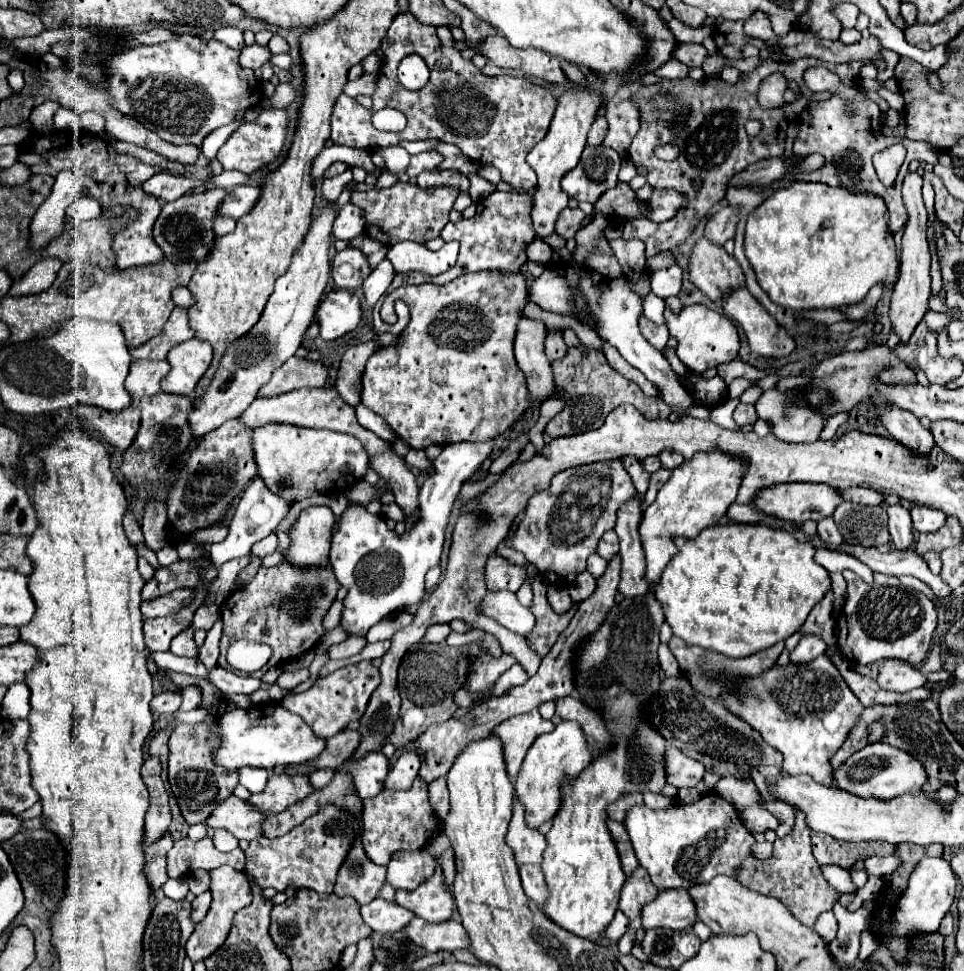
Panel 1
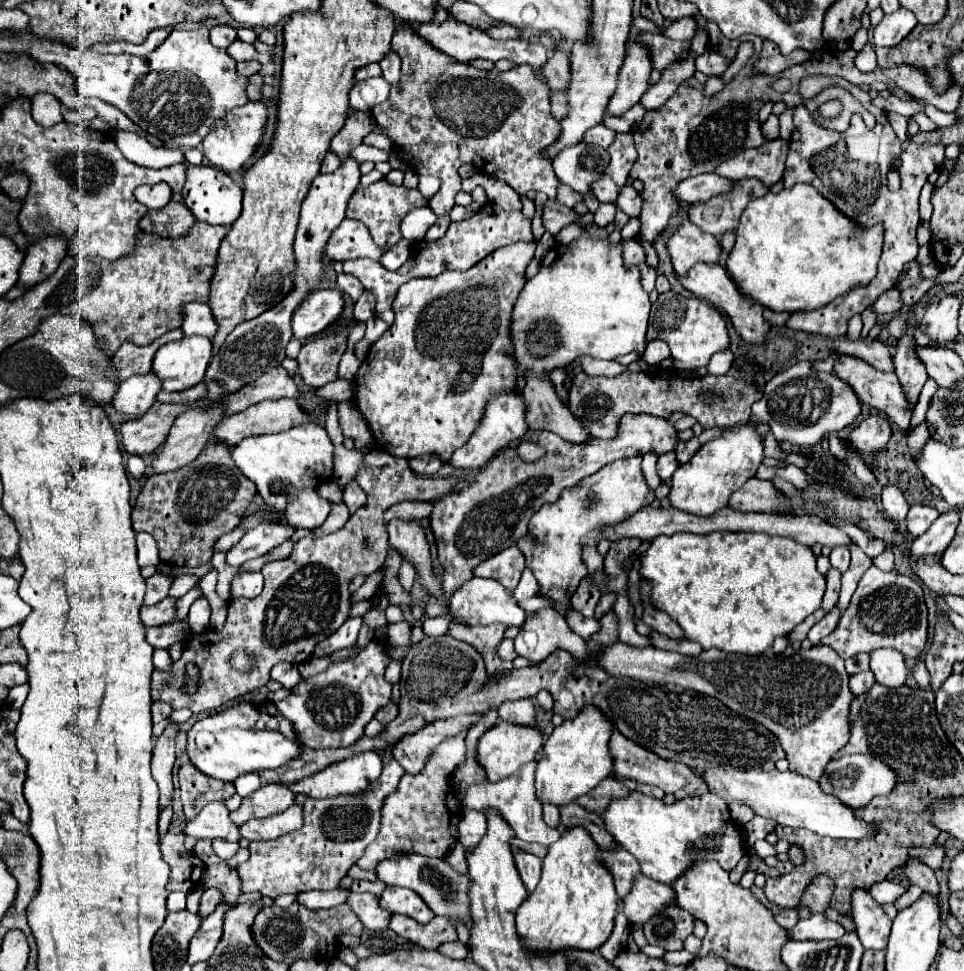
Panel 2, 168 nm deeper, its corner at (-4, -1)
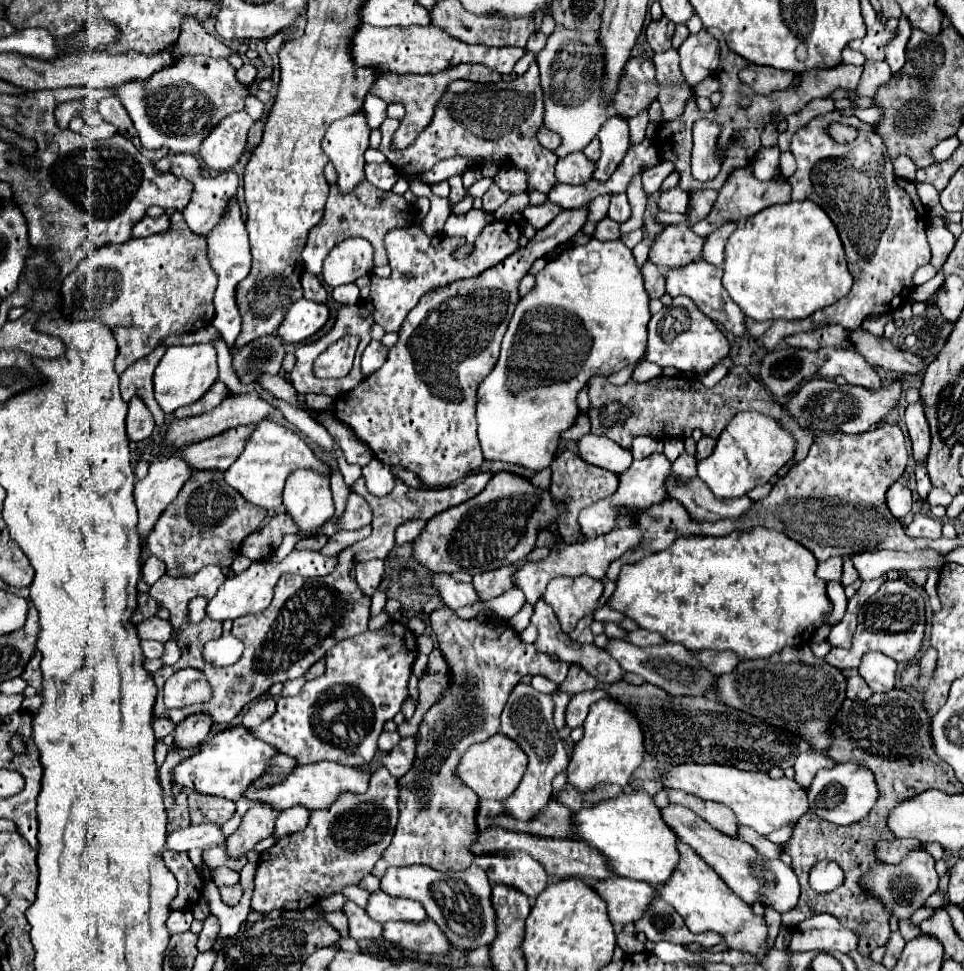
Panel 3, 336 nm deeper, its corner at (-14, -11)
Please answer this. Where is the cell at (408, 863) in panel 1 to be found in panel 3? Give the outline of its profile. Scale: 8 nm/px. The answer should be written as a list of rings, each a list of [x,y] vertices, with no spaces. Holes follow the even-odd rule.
[[[423,864],[389,868],[381,878],[381,890],[391,896],[421,902],[427,910],[427,916],[435,924],[439,924],[439,928],[445,932],[451,944],[459,950],[487,946],[497,934],[493,924],[495,912],[491,908],[491,886],[487,874],[477,864],[471,864],[467,870],[445,874]]]

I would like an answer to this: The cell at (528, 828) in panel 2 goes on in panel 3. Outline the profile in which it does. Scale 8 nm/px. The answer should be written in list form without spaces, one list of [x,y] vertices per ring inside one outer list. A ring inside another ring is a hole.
[[[517,684],[513,692],[509,694],[509,700],[503,708],[501,714],[501,732],[513,740],[525,750],[529,756],[529,766],[527,774],[523,776],[519,788],[503,800],[503,812],[519,822],[529,822],[533,820],[551,800],[551,780],[567,768],[567,752],[557,736],[557,728],[553,724],[553,700],[551,694],[541,694],[533,686]]]

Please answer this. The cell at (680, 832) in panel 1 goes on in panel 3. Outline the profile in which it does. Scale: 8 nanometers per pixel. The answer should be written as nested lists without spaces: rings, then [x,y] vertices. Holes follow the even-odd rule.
[[[641,790],[599,802],[595,808],[575,812],[575,838],[603,852],[619,876],[643,880],[657,888],[671,878],[681,860],[677,850],[679,838],[675,838],[675,832],[663,820],[653,798]]]

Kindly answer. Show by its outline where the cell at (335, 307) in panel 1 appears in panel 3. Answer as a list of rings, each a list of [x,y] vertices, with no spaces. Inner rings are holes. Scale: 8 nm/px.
[[[301,298],[287,310],[287,316],[283,324],[277,328],[277,332],[279,336],[283,336],[285,342],[301,344],[309,336],[317,334],[327,324],[329,316],[331,316],[331,310],[327,304]]]

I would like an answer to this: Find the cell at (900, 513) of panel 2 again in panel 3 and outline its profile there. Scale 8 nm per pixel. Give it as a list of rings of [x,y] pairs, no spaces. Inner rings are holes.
[[[895,482],[889,490],[887,490],[887,506],[891,510],[891,514],[895,518],[905,518],[909,512],[911,512],[911,504],[913,504],[913,498],[911,498],[911,490],[901,484],[901,482]]]

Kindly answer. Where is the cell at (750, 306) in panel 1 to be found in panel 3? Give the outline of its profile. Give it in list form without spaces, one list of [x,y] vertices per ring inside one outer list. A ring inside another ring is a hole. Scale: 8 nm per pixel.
[[[695,260],[695,264],[689,264],[687,268],[679,268],[679,270],[667,270],[665,278],[667,278],[667,292],[671,296],[689,296],[697,308],[709,316],[711,320],[715,320],[717,324],[721,324],[727,332],[733,332],[735,336],[747,336],[747,326],[745,326],[745,316],[743,312],[737,308],[737,304],[727,296],[727,290],[721,284],[721,276],[723,270],[705,262],[705,260]]]

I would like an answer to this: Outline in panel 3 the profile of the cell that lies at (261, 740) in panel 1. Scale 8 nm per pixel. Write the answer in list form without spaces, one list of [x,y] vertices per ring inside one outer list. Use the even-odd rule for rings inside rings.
[[[233,726],[227,730],[217,732],[211,740],[205,740],[197,754],[191,758],[185,758],[181,764],[177,764],[173,772],[173,782],[181,788],[191,788],[201,794],[213,794],[223,796],[229,800],[239,800],[243,792],[263,776],[263,772],[269,770],[273,756],[277,754],[277,748],[255,738],[249,728],[245,726]]]

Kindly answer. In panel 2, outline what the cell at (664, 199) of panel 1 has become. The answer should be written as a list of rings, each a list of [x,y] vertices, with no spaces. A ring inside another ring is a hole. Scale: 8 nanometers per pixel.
[[[625,184],[621,188],[621,194],[617,196],[617,202],[615,202],[615,206],[619,206],[627,216],[639,216],[641,204],[643,204],[641,194],[635,192],[631,184]]]

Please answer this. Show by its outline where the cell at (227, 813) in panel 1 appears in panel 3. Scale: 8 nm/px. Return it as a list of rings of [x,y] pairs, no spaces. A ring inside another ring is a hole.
[[[219,824],[187,826],[171,832],[171,836],[167,838],[167,846],[177,852],[187,852],[191,848],[199,848],[199,850],[209,850],[215,846],[225,848],[225,844],[227,844],[227,838]]]

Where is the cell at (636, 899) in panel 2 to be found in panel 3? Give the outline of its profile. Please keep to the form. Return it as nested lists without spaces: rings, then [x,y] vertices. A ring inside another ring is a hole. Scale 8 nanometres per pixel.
[[[609,878],[605,882],[585,880],[589,886],[595,886],[597,892],[605,898],[609,918],[615,926],[635,924],[651,908],[657,898],[657,888],[643,884],[641,880],[631,878]]]

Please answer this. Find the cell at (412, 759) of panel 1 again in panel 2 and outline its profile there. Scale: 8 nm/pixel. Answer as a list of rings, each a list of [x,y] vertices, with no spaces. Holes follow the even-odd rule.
[[[391,760],[383,764],[381,776],[371,782],[363,794],[341,794],[325,800],[307,798],[303,804],[303,826],[299,830],[283,834],[275,840],[249,844],[249,860],[237,868],[241,892],[259,892],[263,896],[277,898],[281,894],[301,894],[307,890],[335,890],[339,880],[347,876],[349,868],[377,838],[383,800],[397,790],[403,774],[405,770],[401,764]]]

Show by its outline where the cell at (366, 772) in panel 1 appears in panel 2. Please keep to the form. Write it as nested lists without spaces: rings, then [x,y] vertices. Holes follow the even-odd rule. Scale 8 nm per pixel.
[[[365,752],[335,762],[319,774],[311,774],[293,784],[287,784],[287,788],[295,790],[295,794],[305,794],[309,798],[361,794],[369,786],[369,782],[379,778],[381,766],[383,764],[377,752]]]

